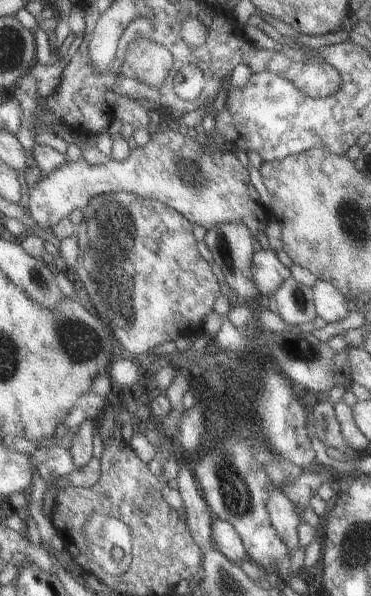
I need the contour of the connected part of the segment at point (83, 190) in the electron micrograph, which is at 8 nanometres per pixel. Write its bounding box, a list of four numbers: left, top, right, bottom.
[28,127,273,238]

